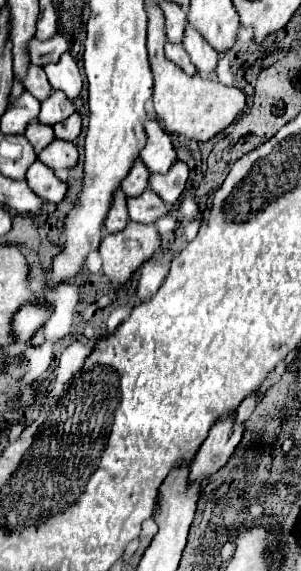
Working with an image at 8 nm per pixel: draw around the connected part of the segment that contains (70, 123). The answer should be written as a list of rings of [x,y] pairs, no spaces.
[[[75,112],[69,118],[65,118],[63,122],[53,124],[53,132],[55,132],[55,138],[59,138],[59,140],[75,140],[81,132],[81,116]]]

